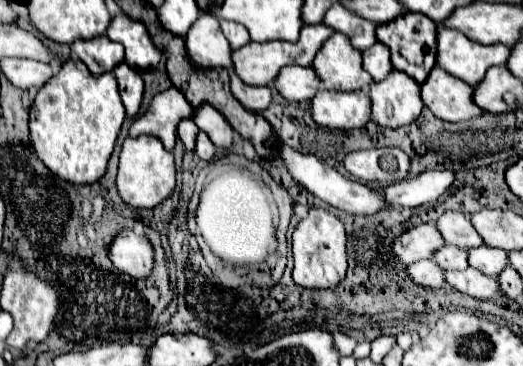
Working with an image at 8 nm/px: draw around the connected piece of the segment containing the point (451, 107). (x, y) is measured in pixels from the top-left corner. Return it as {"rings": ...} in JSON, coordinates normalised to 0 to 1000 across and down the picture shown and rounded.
{"rings":[[[830,183],[818,216],[807,227],[807,276],[811,287],[845,331],[876,336],[918,320],[925,303],[906,287],[902,232],[891,221],[876,221],[876,210],[860,210],[845,183]]]}

